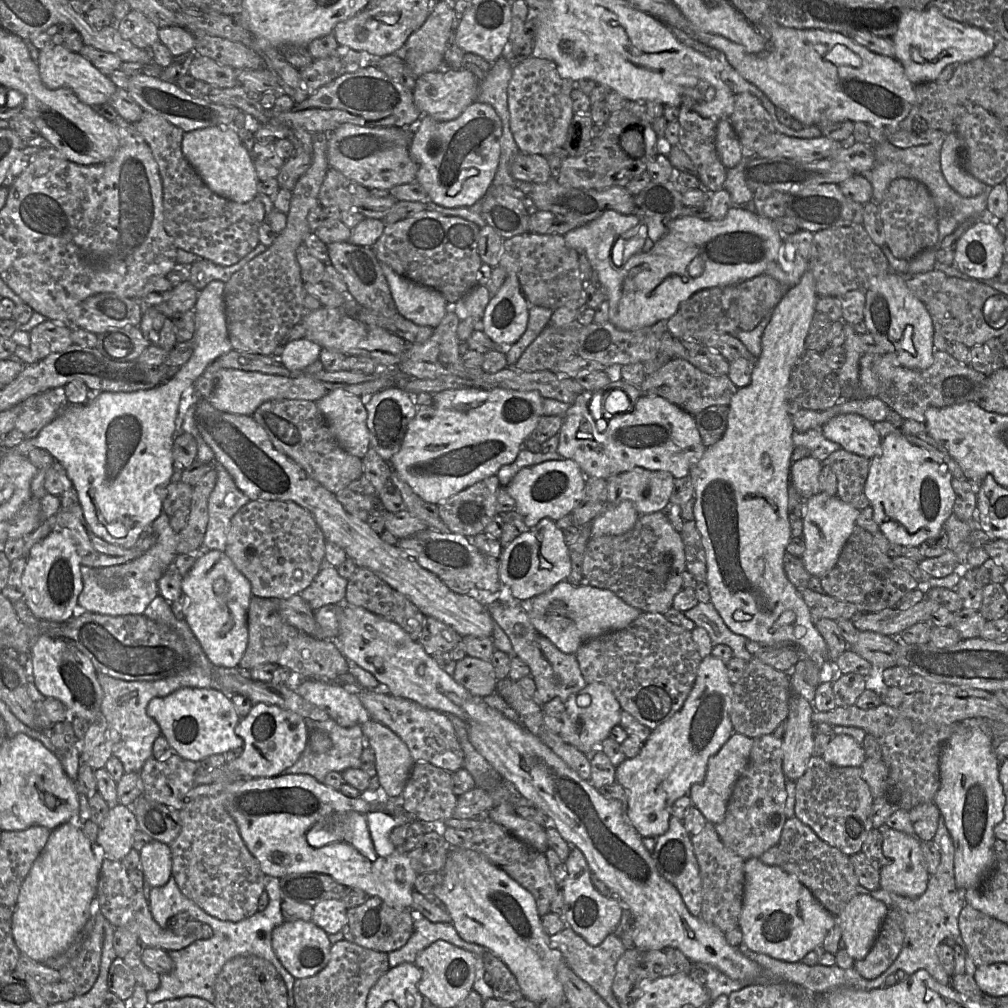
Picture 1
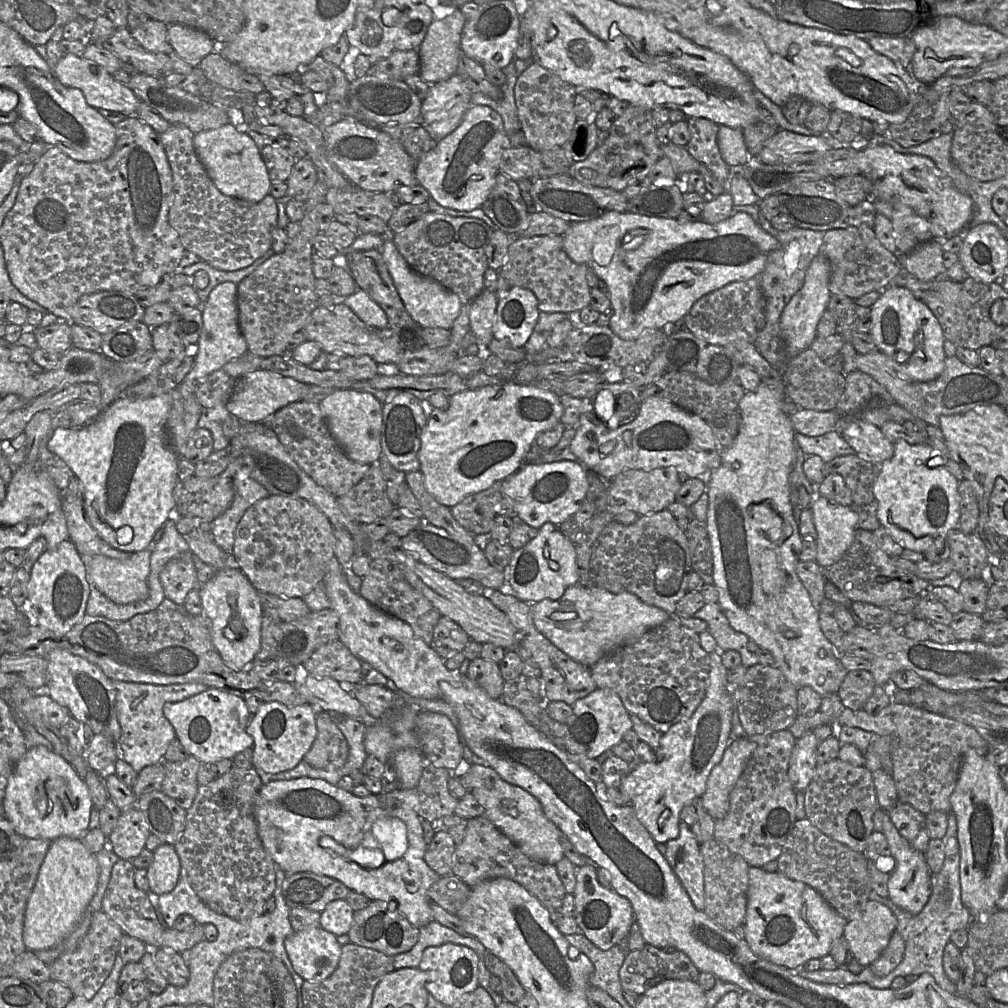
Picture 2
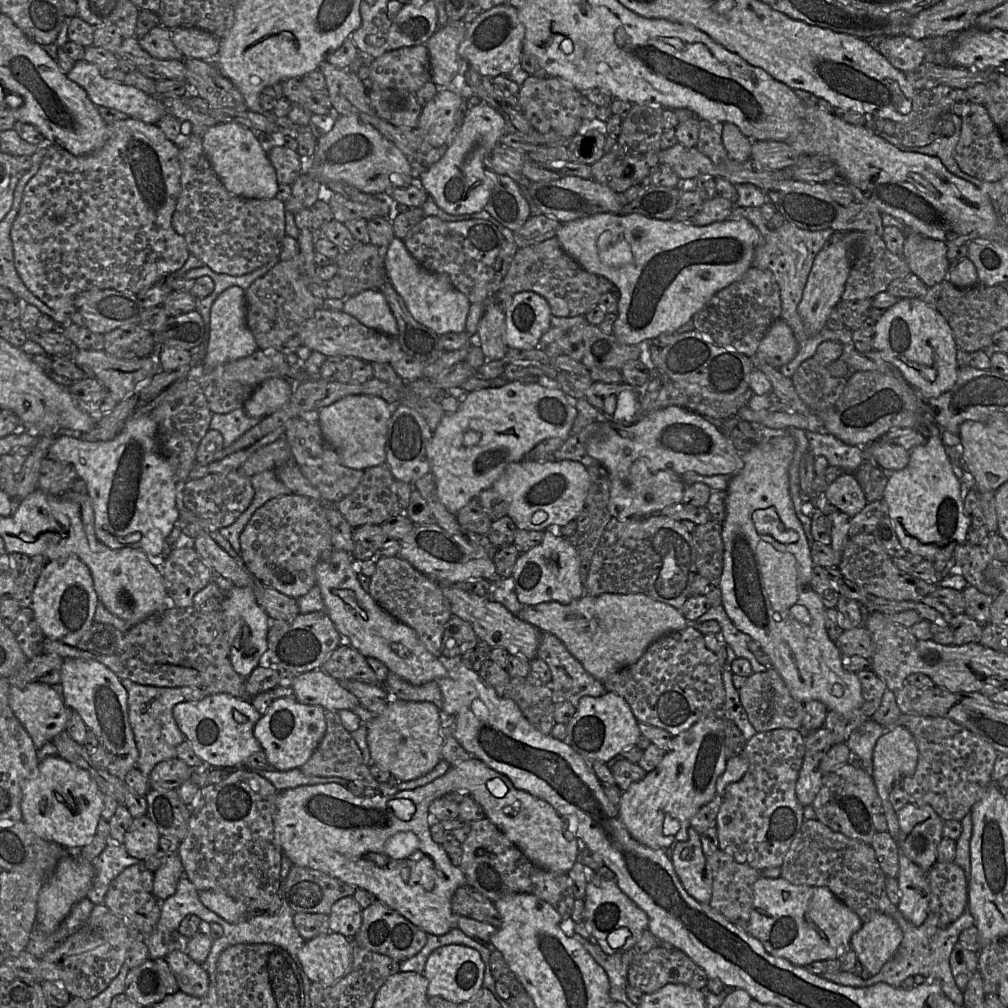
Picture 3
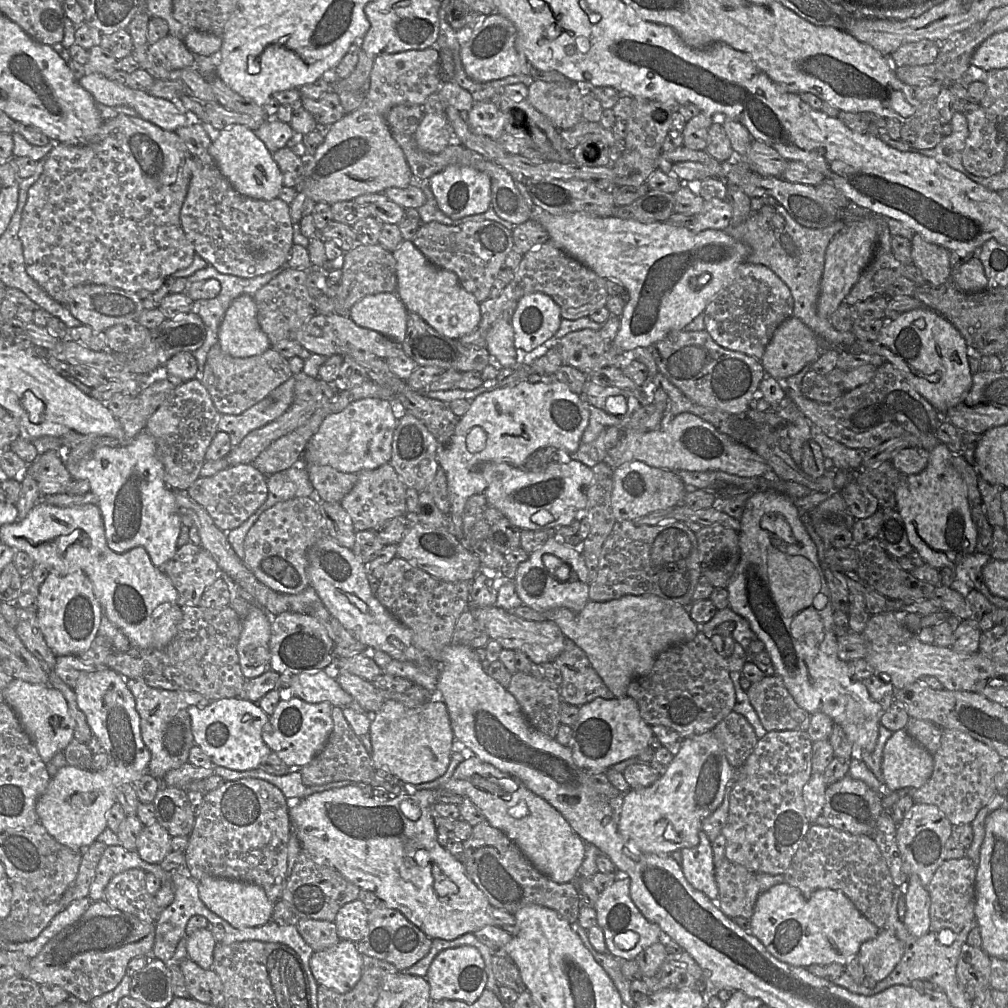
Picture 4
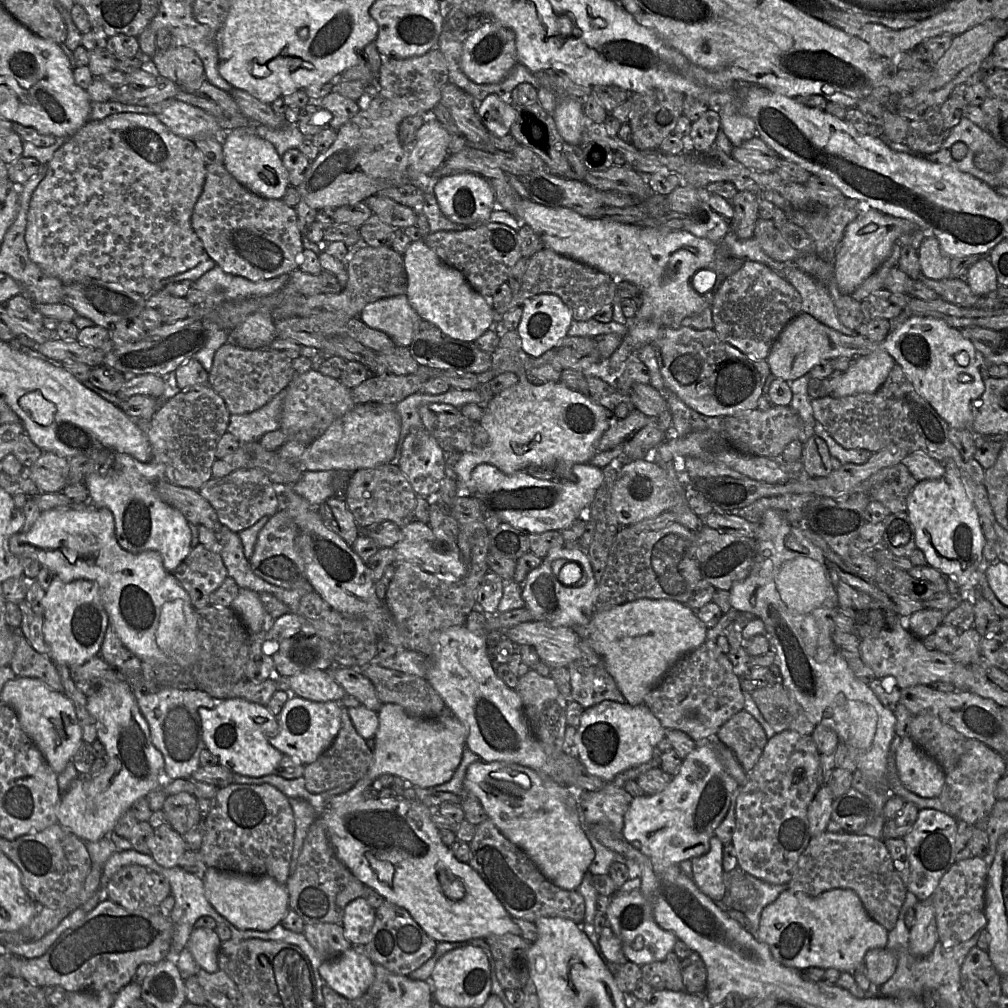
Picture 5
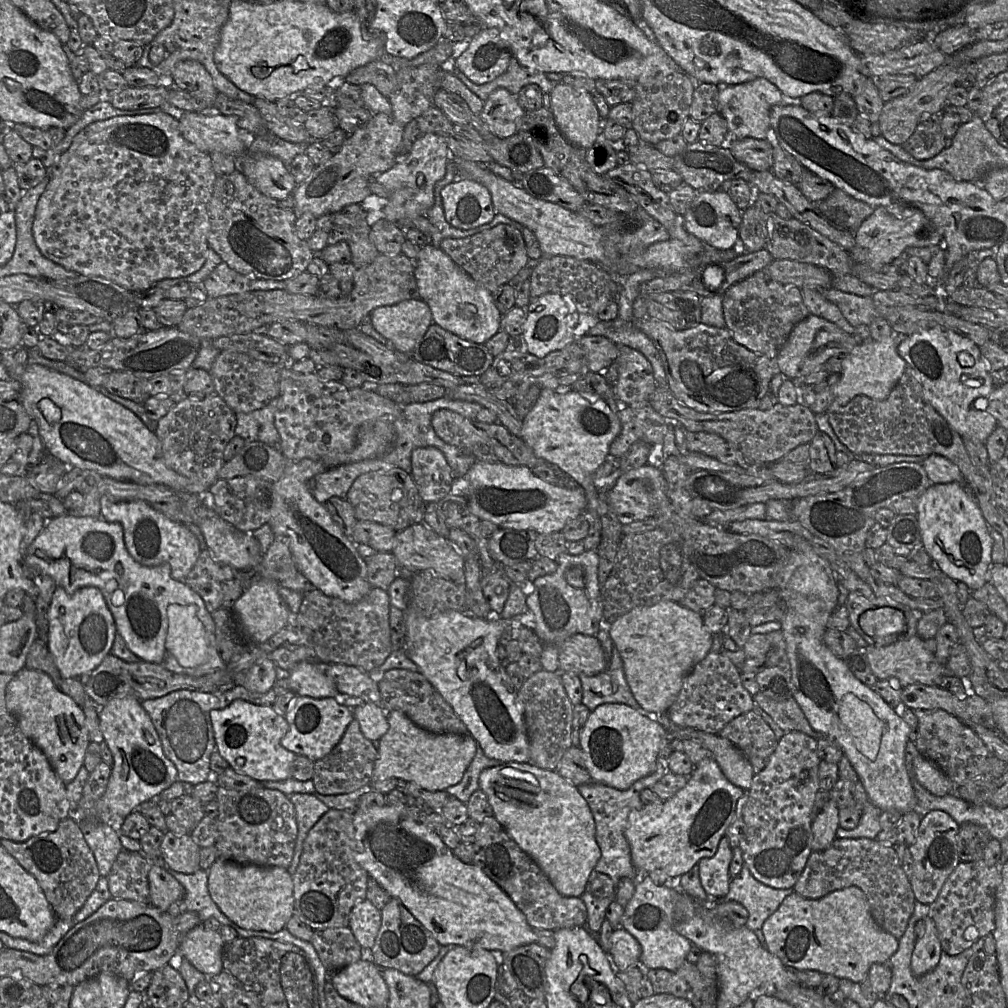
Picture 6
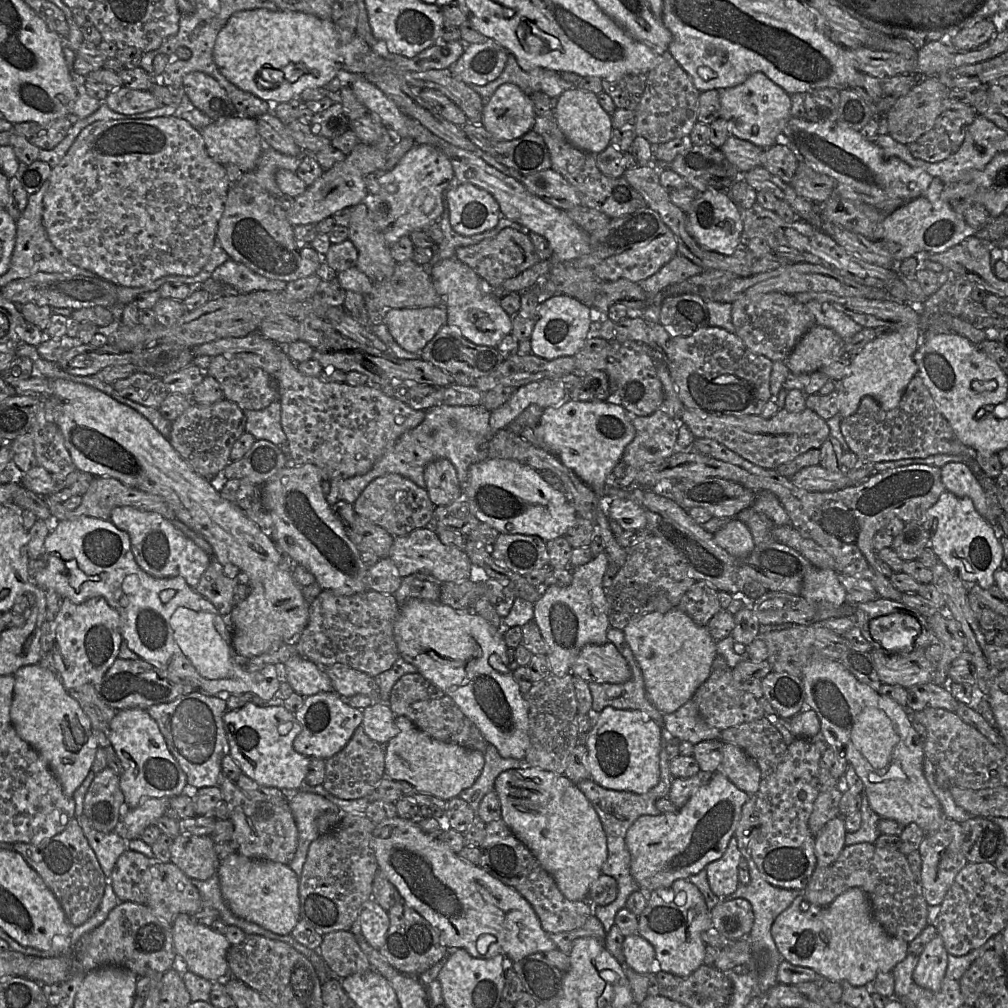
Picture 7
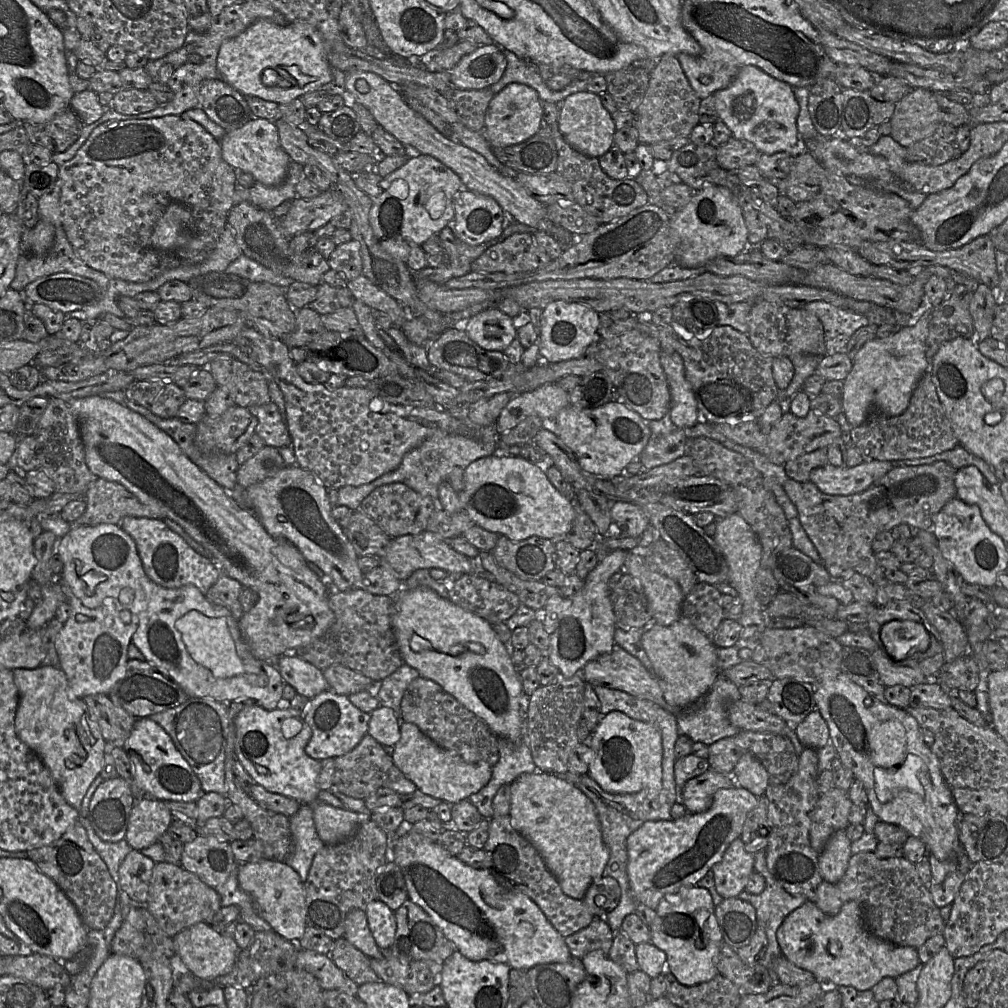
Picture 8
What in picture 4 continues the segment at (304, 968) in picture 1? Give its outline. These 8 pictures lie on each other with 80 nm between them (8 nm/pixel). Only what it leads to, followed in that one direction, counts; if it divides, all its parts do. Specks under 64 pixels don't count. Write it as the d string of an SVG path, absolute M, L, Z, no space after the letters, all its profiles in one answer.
M340 941L323 950L314 951L309 967L317 983L338 993L349 992L362 974L362 955L356 943Z

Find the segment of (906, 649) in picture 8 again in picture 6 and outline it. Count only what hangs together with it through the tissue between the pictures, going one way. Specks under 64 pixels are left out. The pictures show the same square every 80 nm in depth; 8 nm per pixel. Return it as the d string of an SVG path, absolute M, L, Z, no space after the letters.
M888 607L863 612L859 624L871 637L899 636L906 628L904 612Z

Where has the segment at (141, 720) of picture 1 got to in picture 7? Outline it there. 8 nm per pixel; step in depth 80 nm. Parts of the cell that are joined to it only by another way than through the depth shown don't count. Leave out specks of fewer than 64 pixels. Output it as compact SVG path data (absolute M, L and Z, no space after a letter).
M193 691L172 702L151 706L146 711L158 724L168 749L186 774L189 788L197 790L218 786L222 772L221 760L226 755L227 738L223 726L225 699Z

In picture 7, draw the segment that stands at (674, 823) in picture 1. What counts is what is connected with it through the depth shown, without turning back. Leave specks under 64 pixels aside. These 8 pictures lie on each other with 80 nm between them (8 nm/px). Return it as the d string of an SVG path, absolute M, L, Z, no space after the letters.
M733 837L723 856L706 866L710 889L717 897L731 895L740 885L738 868L741 859L742 853L736 838Z

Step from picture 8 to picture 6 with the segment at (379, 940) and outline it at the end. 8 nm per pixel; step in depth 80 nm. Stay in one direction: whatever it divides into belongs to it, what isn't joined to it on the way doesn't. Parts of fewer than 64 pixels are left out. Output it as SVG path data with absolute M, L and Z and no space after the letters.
M367 898L352 908L348 927L364 950L370 950L375 943L381 926L381 911Z

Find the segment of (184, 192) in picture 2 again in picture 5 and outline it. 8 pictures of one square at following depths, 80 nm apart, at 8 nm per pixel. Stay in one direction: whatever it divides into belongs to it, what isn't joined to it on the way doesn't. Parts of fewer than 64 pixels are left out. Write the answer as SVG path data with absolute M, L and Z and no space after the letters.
M207 164L203 189L193 207L191 226L201 240L205 253L217 266L228 274L241 276L250 281L291 274L298 269L300 255L305 249L295 208L286 205L282 199L266 199L252 193L222 164Z

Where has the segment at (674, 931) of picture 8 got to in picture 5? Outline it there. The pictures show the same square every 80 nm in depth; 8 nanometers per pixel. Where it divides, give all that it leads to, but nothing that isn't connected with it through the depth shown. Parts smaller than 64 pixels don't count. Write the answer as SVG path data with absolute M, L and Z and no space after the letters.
M629 878L623 886L611 896L606 911L607 926L620 940L623 953L628 961L640 967L657 961L663 961L673 951L677 937L661 928L655 921L651 902L640 890L641 879Z

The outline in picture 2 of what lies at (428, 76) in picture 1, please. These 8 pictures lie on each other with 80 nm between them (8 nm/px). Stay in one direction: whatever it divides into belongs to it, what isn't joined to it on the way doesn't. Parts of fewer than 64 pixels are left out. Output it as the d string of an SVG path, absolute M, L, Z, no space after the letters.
M457 74L430 84L422 100L420 123L435 140L452 133L471 106L472 91Z

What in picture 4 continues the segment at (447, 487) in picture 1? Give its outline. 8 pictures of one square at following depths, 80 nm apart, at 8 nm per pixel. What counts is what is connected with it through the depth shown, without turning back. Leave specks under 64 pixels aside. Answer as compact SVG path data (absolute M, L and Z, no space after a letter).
M557 379L534 384L519 381L486 391L471 400L469 410L459 418L450 441L438 446L438 462L446 474L450 501L447 530L458 539L464 537L462 516L466 502L487 488L487 481L478 467L486 463L522 467L533 452L548 446L572 454L578 450L589 420L587 404Z

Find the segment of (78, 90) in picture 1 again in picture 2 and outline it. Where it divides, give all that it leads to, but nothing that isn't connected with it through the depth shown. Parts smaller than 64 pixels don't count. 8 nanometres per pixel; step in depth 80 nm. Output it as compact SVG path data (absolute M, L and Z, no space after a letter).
M67 53L53 67L53 73L64 86L81 90L86 102L93 108L119 112L126 117L137 114L141 101L135 93L127 85L115 80L93 60Z

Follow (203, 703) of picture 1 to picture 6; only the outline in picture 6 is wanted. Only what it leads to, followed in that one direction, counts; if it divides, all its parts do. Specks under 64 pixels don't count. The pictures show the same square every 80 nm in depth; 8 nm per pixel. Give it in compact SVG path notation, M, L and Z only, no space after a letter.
M234 700L224 708L210 711L210 719L216 744L216 751L228 762L230 768L257 781L282 781L291 778L291 765L296 754L281 745L289 725L284 716L277 714L271 705L251 704L244 700Z

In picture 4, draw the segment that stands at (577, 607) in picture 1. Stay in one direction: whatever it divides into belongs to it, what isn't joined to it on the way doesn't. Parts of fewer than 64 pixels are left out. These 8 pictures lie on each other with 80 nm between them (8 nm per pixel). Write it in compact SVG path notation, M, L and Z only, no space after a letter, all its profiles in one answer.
M627 595L606 602L589 601L581 611L568 608L555 608L537 611L524 604L512 611L514 615L528 621L551 621L587 655L590 663L615 697L625 697L630 681L647 674L653 667L656 656L664 649L685 641L692 640L700 626L691 618L688 607L683 607L652 595Z

